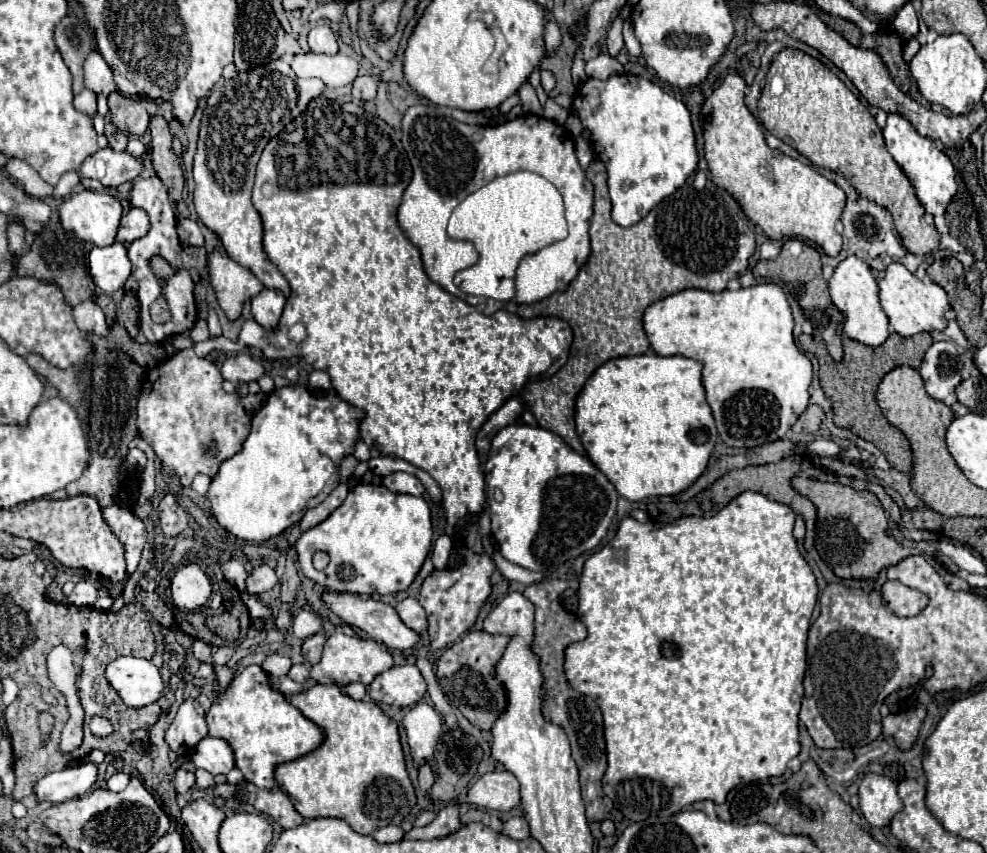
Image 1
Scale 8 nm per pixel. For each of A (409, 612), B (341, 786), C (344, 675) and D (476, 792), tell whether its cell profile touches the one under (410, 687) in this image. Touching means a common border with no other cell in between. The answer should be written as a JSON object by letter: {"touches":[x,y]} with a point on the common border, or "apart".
{"A":"apart","B":{"touches":[375,702]},"C":{"touches":[380,674]},"D":"apart"}

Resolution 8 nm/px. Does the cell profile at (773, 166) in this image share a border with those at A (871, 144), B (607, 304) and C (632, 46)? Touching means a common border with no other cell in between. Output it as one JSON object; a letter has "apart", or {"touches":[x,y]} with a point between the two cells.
{"A":{"touches":[760,124]},"B":{"touches":[738,204]},"C":"apart"}

